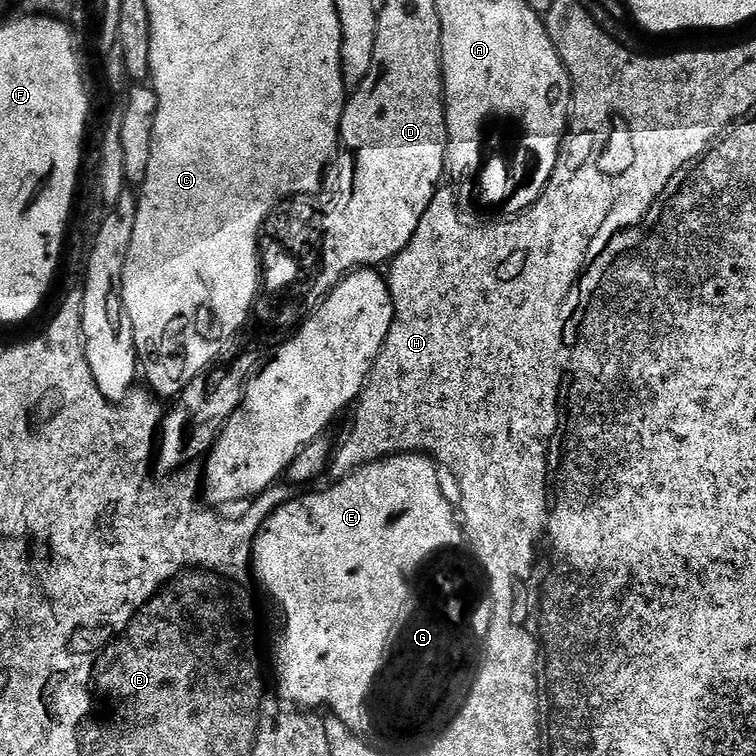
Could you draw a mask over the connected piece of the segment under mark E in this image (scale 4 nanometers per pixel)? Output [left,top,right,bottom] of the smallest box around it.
[250,454,466,736]

